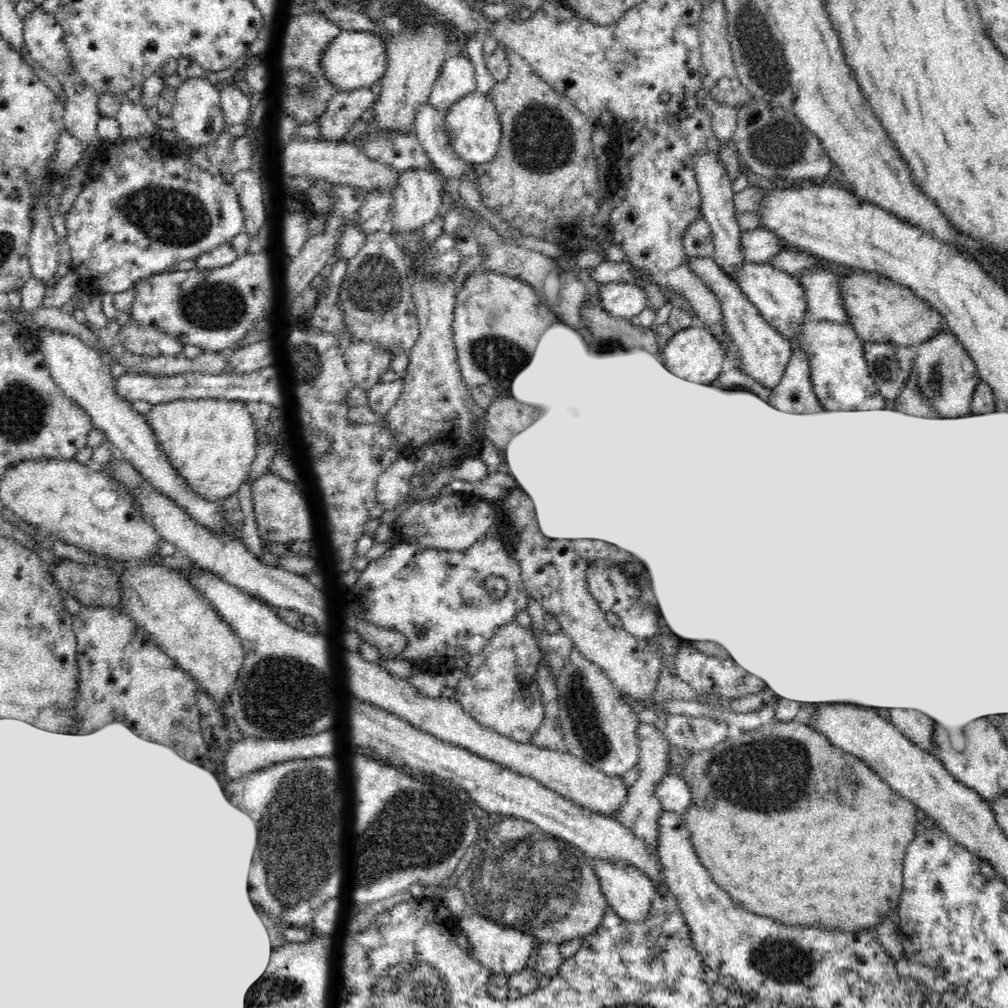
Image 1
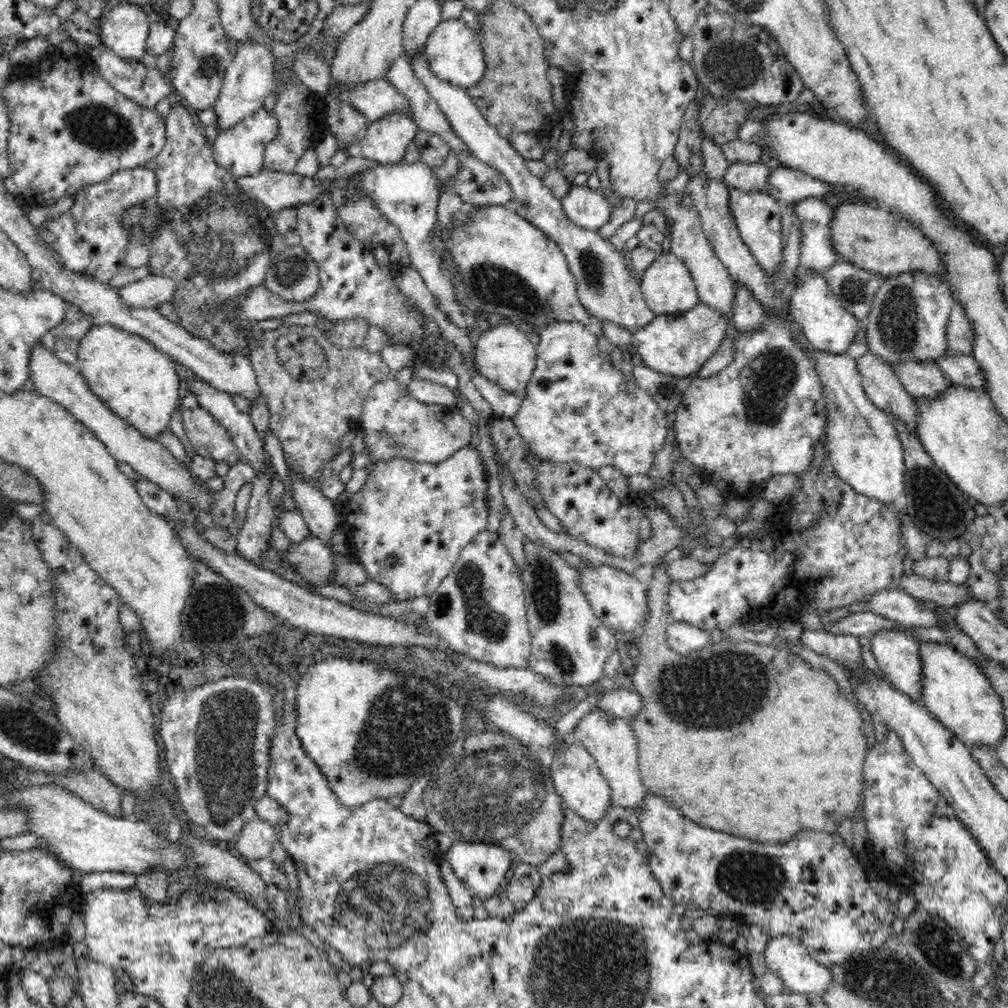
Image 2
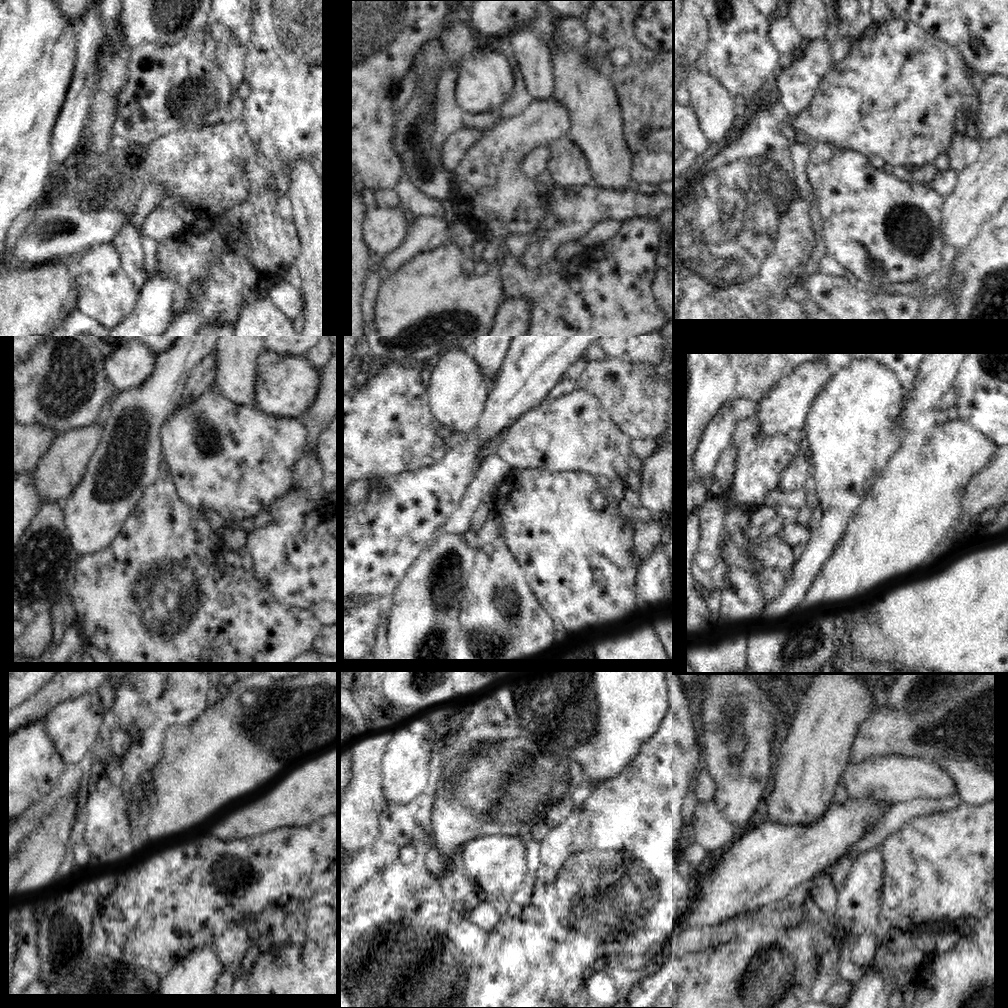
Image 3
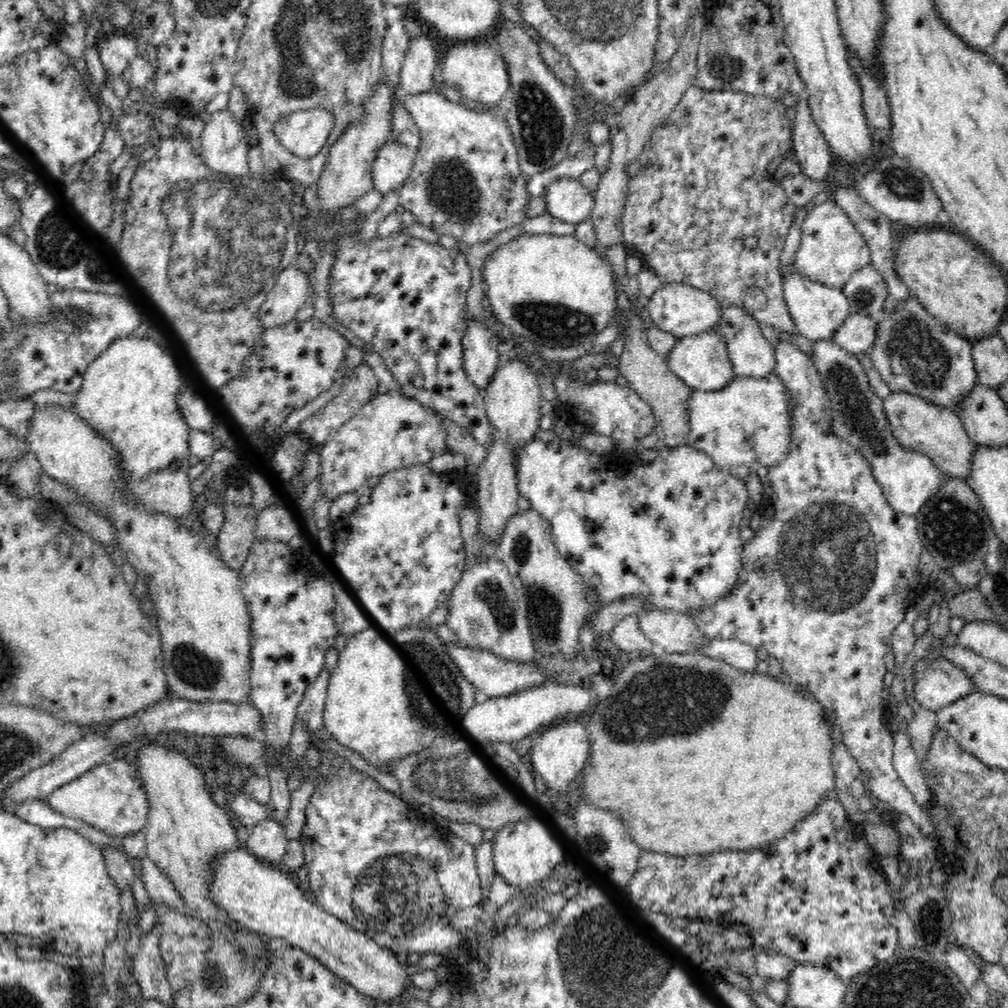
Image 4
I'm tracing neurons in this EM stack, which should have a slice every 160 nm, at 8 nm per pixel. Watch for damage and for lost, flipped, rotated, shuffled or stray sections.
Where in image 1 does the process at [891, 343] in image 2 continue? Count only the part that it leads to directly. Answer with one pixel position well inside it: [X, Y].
[947, 375]

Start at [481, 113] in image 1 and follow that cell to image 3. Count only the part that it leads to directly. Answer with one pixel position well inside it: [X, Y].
[485, 79]

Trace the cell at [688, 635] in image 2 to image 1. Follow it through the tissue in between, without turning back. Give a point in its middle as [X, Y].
[694, 734]

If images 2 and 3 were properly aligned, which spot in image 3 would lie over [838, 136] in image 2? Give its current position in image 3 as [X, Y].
[90, 181]

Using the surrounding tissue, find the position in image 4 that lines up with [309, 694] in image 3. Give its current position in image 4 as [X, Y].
[674, 675]

